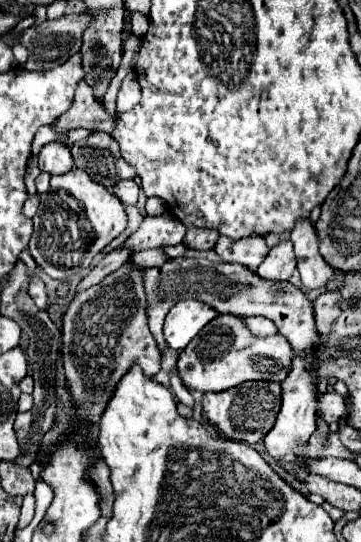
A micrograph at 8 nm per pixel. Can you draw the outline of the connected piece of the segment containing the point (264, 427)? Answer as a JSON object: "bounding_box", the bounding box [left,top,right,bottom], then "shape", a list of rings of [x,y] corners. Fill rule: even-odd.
{"bounding_box":[202,381,282,445],"shape":[[[268,381],[244,383],[222,393],[204,393],[202,409],[224,437],[254,445],[264,439],[268,429],[272,429],[272,423],[276,421],[276,415],[280,411],[280,395],[282,395],[280,383]]]}

